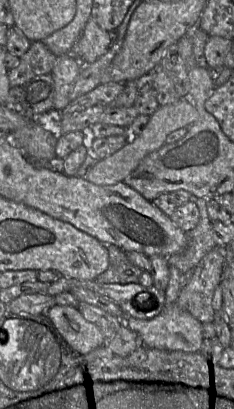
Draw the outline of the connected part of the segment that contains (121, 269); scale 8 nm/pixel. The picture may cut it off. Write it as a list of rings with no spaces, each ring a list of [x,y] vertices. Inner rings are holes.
[[[114,245],[107,246],[109,253],[109,267],[95,279],[101,284],[139,283],[142,270],[134,266],[126,253]]]

